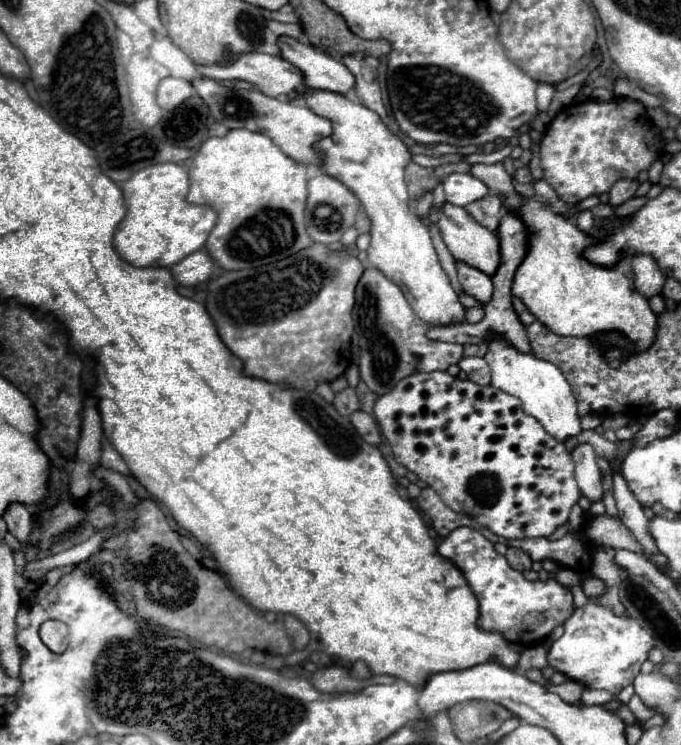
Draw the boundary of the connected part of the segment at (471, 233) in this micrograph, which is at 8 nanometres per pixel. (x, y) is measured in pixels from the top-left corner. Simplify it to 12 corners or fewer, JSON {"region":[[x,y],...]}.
{"region":[[463,207],[429,217],[457,261],[489,277],[501,265],[499,237]]}

